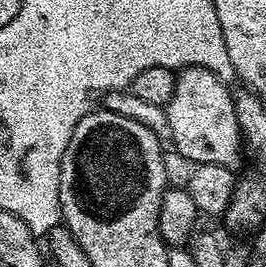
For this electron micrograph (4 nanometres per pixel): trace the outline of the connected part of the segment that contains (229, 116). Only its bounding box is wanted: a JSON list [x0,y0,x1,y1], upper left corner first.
[165,67,243,167]

